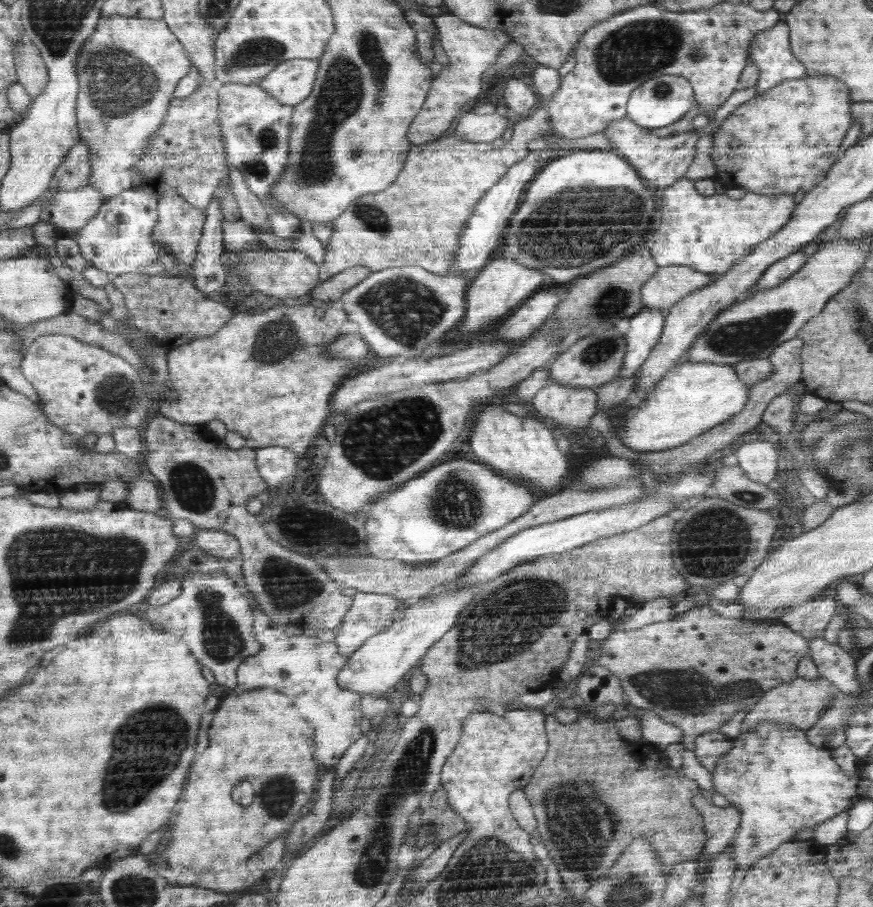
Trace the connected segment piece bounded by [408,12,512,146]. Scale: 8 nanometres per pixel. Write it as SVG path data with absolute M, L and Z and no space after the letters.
M450 12L436 16L433 22L438 29L442 48L448 56L448 64L442 67L438 77L434 79L424 106L410 127L408 137L414 146L432 142L446 132L450 122L462 110L462 106L468 100L472 101L472 98L482 90L482 74L493 66L496 54L499 54L506 44L512 42L508 34L499 32L495 27L478 28L460 20Z

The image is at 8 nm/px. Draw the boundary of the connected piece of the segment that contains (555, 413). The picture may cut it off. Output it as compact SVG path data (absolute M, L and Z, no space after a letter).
M551 381L540 389L531 400L536 416L542 416L551 424L564 425L572 435L589 425L596 413L598 397L596 389L588 387L566 387Z

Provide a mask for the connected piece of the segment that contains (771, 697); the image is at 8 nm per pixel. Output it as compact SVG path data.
M822 677L816 680L805 680L797 678L788 684L782 684L780 687L774 688L772 691L765 693L765 696L753 706L744 720L740 728L740 735L746 731L754 730L758 723L792 723L797 729L806 731L813 727L818 719L831 708L831 703L835 700L835 694L838 692L833 684L822 686Z

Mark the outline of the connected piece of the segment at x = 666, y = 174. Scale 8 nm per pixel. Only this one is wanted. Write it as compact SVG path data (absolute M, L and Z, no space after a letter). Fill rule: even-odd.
M627 116L622 120L616 120L610 124L602 133L612 140L620 156L626 156L630 164L643 176L643 179L654 188L654 194L658 189L663 188L664 194L666 187L678 182L684 178L688 166L692 164L696 156L696 142L698 142L698 132L696 130L683 132L677 135L660 138L656 134L650 134L649 131L632 122Z

